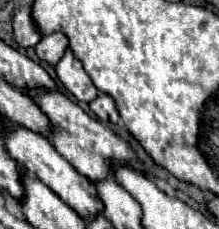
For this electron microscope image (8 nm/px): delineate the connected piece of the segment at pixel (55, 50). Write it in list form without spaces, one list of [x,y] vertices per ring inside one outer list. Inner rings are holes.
[[[55,31],[51,35],[41,37],[41,41],[35,45],[35,53],[39,55],[41,61],[47,61],[51,65],[57,65],[59,59],[63,57],[67,45],[69,45],[67,35],[61,33],[61,31]]]

